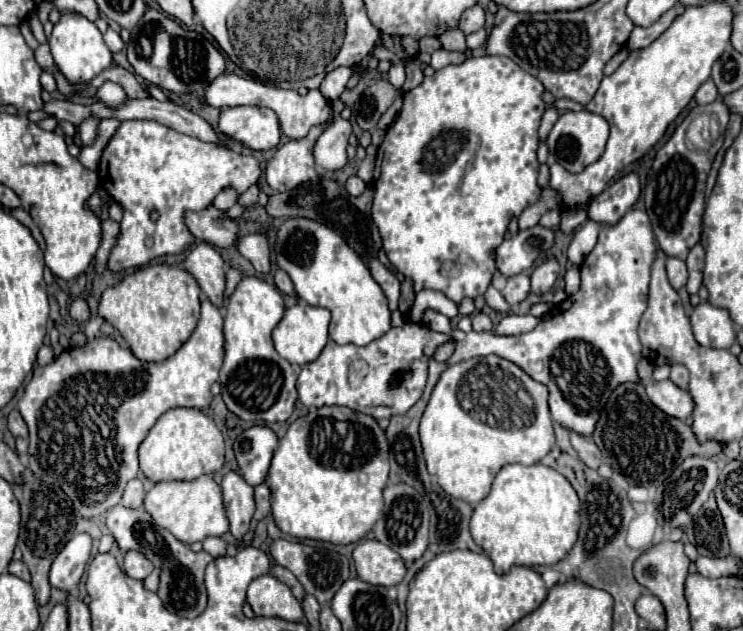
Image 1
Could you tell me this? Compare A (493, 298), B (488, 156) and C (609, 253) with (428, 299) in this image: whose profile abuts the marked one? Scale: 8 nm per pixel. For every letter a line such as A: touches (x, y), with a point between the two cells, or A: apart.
A: apart
B: touches (440, 292)
C: touches (436, 312)

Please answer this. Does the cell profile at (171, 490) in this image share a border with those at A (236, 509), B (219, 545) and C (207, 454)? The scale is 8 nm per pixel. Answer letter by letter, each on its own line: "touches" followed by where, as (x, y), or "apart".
A: touches (224, 507)
B: touches (211, 536)
C: touches (182, 480)

